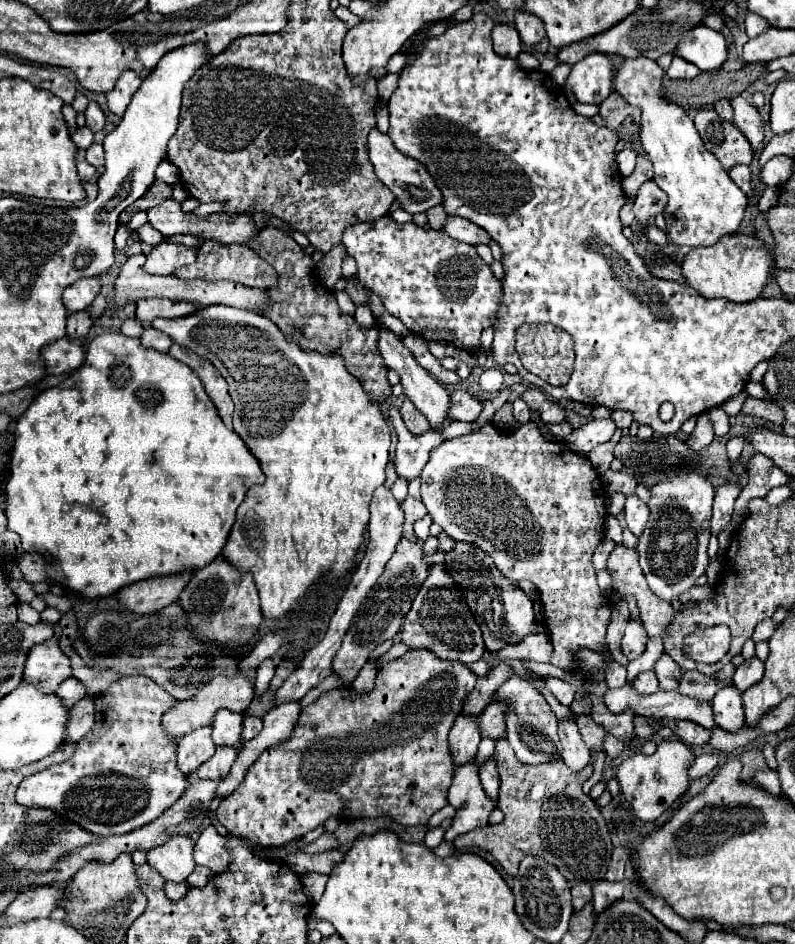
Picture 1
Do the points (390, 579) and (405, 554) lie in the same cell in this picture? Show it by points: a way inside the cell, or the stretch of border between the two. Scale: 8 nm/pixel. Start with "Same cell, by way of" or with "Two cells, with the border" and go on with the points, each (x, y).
Same cell, by way of (399, 567)

